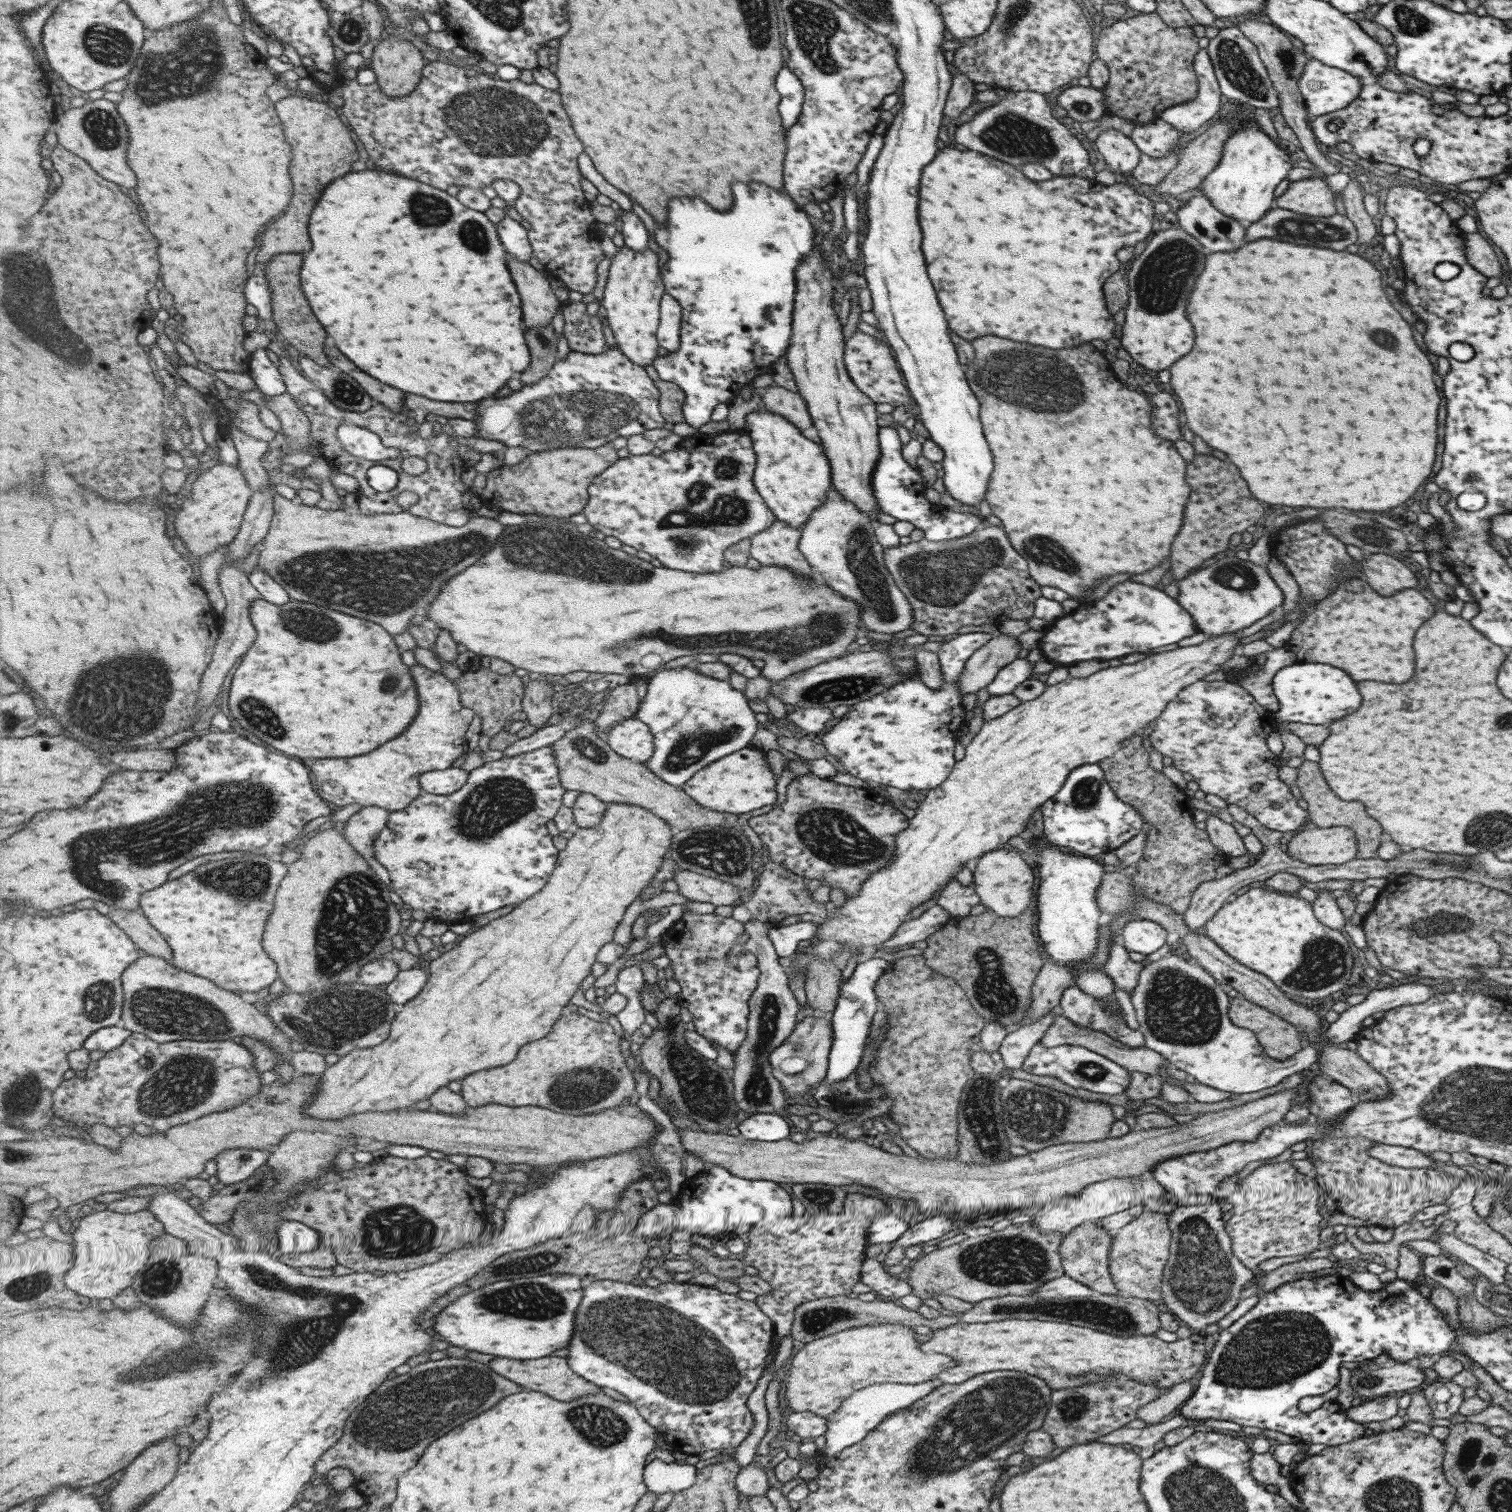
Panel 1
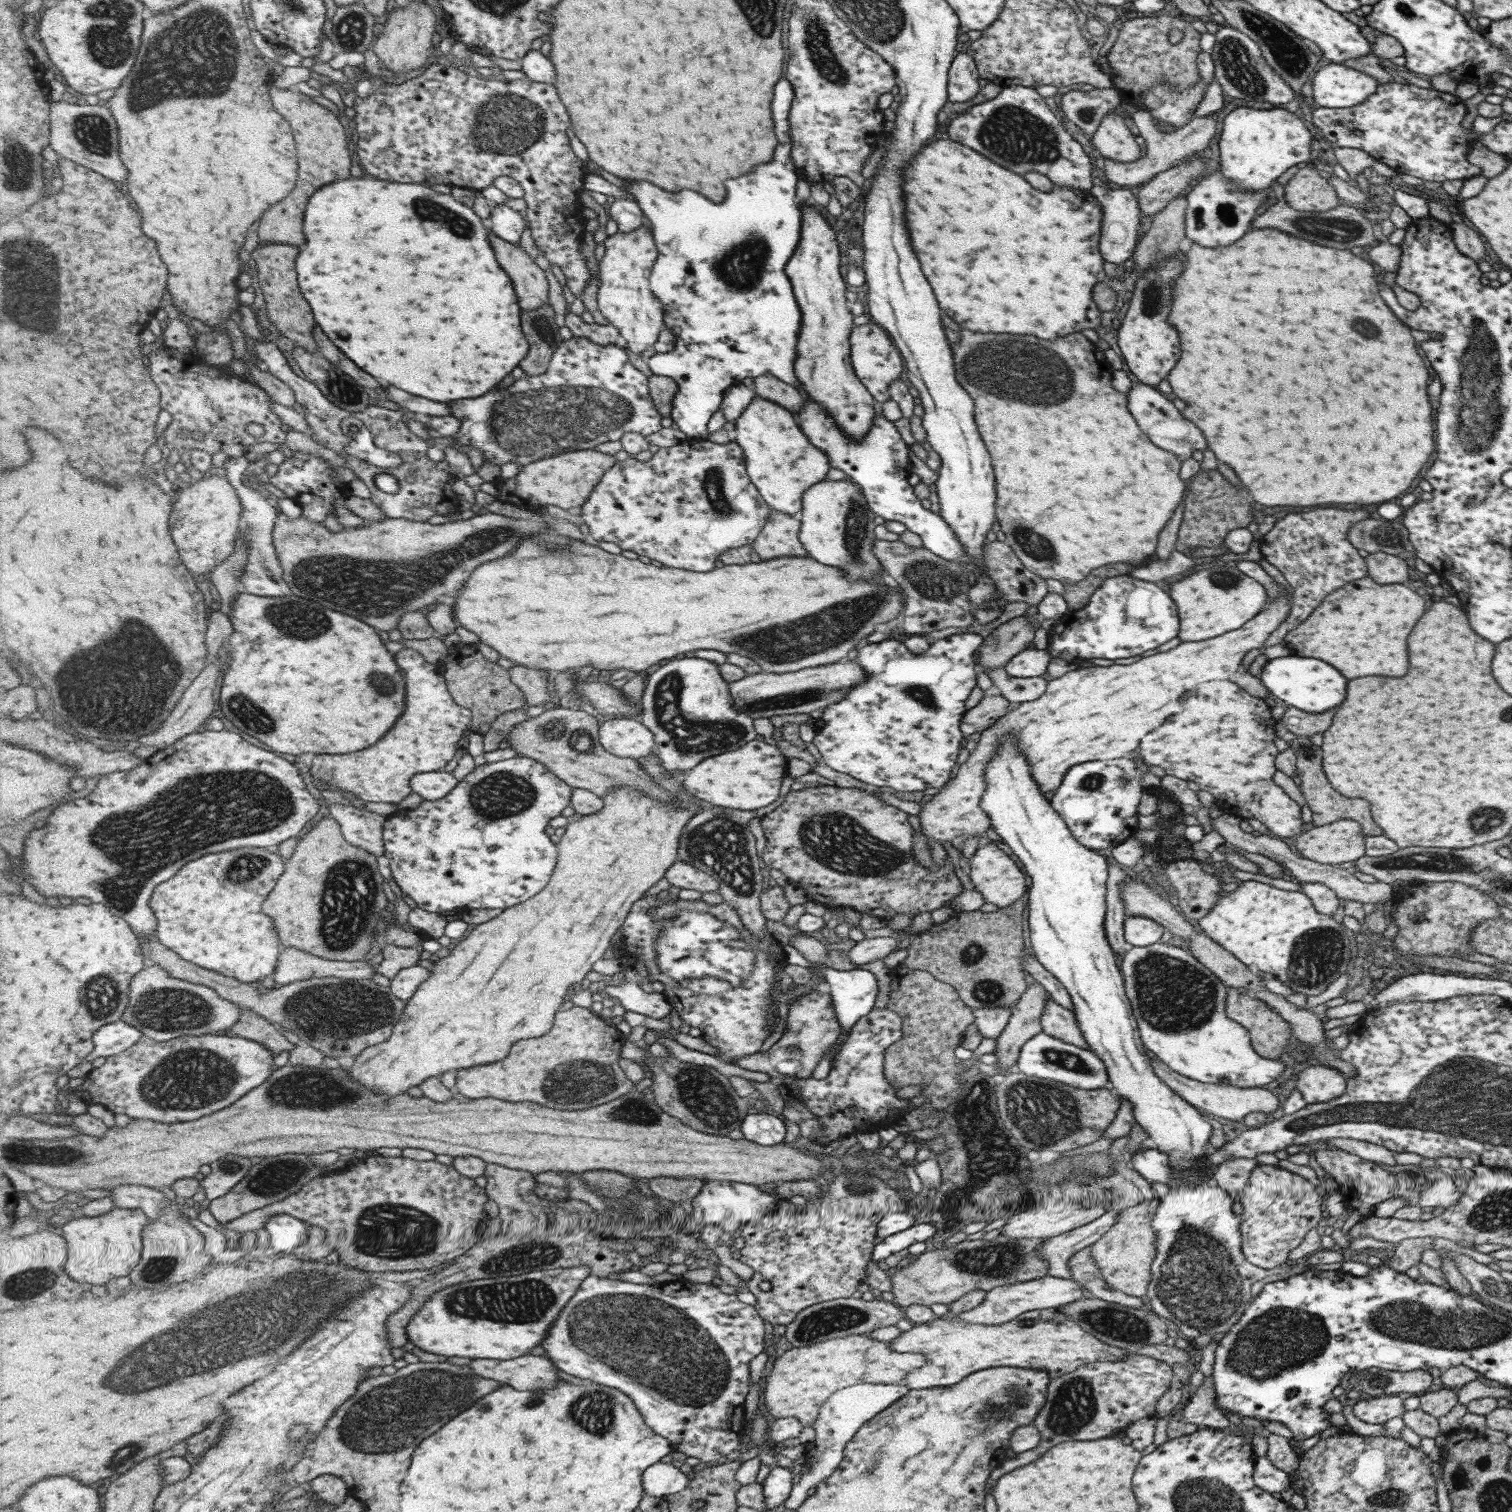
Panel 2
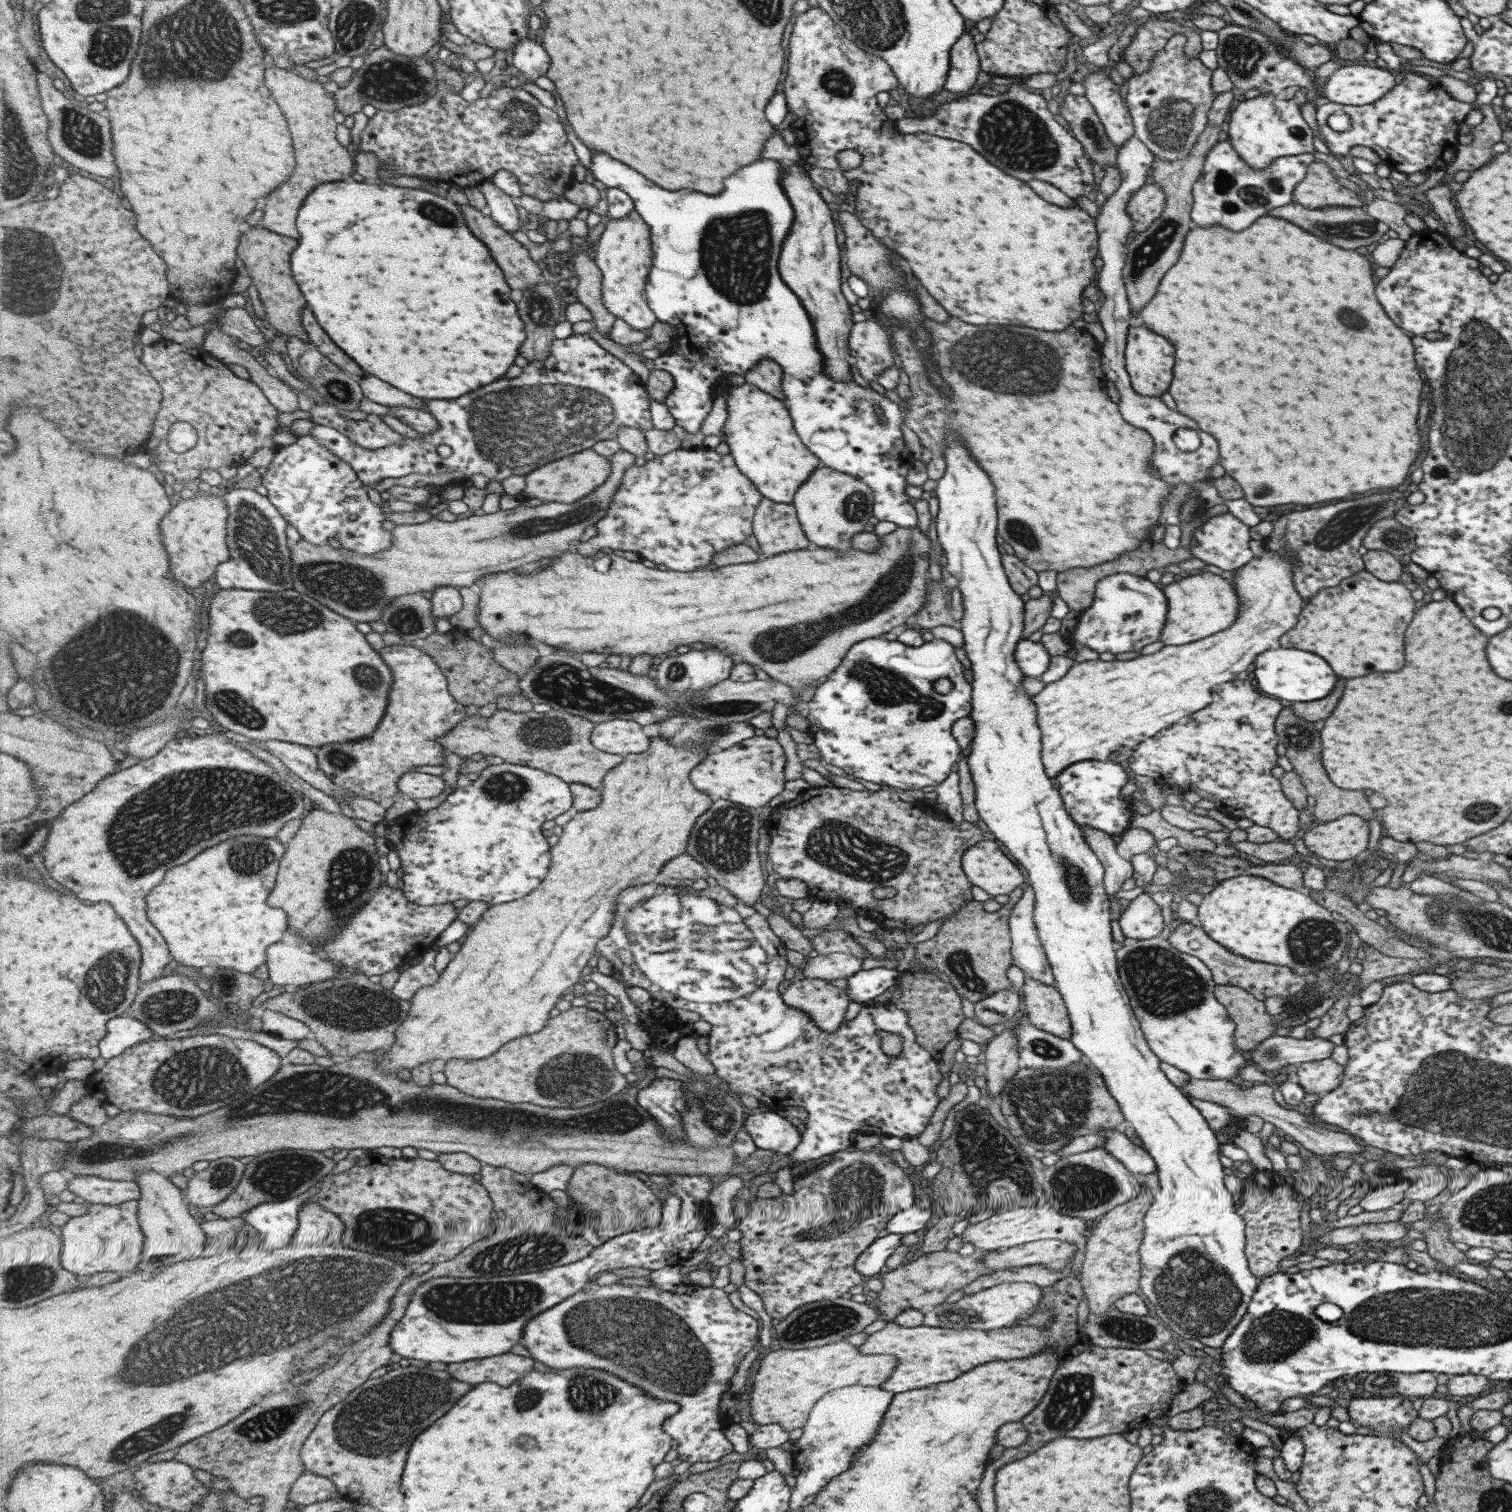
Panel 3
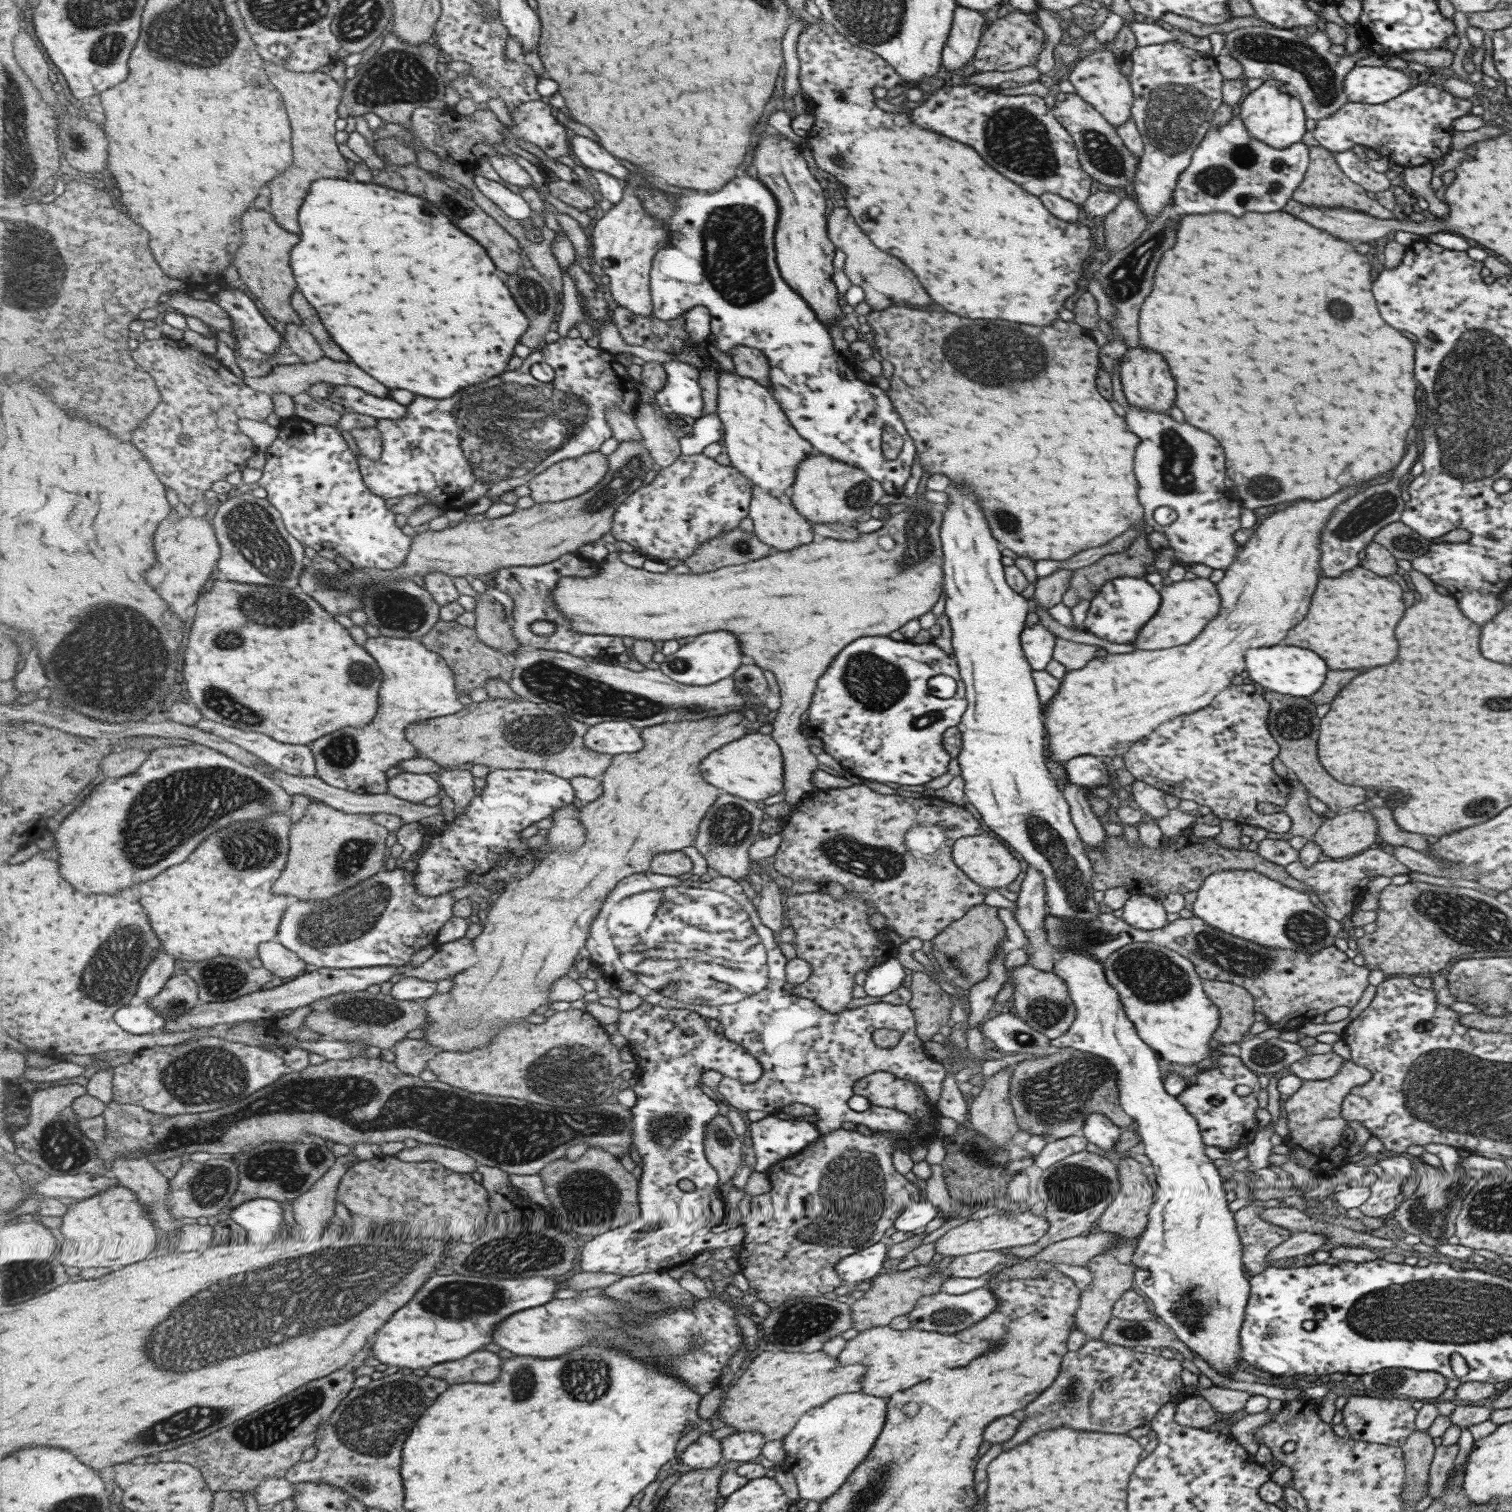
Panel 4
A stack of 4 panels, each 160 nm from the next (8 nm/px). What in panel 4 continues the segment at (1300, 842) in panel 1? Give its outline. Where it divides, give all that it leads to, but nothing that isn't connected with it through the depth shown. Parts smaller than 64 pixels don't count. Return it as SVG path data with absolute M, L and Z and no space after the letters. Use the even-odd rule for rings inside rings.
M1347 810L1324 816L1311 841L1317 843L1325 856L1338 859L1369 849L1376 834L1374 814Z

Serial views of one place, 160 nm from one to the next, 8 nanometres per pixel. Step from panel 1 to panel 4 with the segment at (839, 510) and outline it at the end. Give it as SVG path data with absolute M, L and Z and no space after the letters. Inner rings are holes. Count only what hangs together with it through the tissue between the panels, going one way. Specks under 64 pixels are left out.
M815 452L797 464L786 501L794 505L811 525L846 524L851 520L862 521L883 495L880 484L868 477L864 470Z

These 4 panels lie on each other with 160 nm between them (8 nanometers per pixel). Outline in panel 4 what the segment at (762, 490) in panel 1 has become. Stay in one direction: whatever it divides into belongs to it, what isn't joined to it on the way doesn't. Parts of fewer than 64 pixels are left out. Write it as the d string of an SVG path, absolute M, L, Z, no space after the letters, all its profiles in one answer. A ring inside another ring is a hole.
M716 371L719 379L716 414L723 421L724 446L731 464L752 480L754 486L782 499L794 481L797 464L813 455L815 448L810 441L799 435L778 401L764 385L752 378L739 376L737 372Z

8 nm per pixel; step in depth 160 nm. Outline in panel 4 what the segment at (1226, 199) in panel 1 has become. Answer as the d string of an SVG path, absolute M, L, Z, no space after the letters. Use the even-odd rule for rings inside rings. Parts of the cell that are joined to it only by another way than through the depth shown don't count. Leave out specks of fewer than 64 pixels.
M1278 80L1263 81L1258 88L1249 91L1241 104L1239 104L1239 118L1249 134L1249 138L1257 139L1269 148L1285 150L1291 144L1301 142L1306 132L1304 110L1297 92L1283 87Z

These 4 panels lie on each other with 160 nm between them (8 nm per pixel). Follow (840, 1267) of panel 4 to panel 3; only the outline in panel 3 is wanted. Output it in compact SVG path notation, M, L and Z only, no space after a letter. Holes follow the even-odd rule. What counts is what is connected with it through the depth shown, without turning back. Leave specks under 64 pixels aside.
M887 1234L876 1238L856 1259L854 1270L864 1278L878 1276L879 1270L885 1266L887 1257L900 1244L901 1235Z

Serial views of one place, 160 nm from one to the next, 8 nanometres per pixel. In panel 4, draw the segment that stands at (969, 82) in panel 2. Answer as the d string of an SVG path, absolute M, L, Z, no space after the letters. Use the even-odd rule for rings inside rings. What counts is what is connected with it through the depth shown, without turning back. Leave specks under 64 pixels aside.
M955 5L947 40L940 52L942 65L947 70L961 73L962 67L974 55L983 27L983 16L979 11Z

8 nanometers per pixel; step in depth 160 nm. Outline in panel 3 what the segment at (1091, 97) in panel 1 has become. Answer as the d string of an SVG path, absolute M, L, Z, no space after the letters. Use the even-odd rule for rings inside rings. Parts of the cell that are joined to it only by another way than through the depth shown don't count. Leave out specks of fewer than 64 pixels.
M1067 93L1058 107L1058 114L1065 119L1069 131L1083 147L1083 153L1090 162L1101 167L1116 165L1118 148L1115 148L1105 136L1098 117L1087 99L1083 95Z

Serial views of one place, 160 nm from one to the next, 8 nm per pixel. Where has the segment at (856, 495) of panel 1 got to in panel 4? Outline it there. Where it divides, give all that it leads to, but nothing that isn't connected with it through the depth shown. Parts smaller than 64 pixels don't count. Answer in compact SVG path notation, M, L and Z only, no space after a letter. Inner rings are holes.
M767 126L766 131L759 134L752 170L770 190L778 208L774 228L774 259L779 274L829 330L829 324L844 315L837 305L837 291L831 282L831 259L835 249L827 238L825 198L822 197L821 186L809 174L805 161L793 142Z

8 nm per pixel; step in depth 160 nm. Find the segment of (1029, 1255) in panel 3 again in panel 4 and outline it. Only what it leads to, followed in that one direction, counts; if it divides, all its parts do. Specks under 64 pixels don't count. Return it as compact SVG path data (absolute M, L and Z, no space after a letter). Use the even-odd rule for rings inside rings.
M979 1251L963 1256L953 1257L947 1267L947 1275L955 1278L977 1278L991 1270L996 1264L1001 1264L1016 1256L1005 1255L997 1251Z

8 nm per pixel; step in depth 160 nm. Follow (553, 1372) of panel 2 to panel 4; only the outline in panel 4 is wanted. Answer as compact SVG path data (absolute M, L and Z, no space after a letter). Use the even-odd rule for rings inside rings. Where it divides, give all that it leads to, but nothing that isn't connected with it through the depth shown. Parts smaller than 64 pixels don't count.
M479 1350L467 1358L445 1363L436 1364L430 1367L429 1376L442 1378L451 1385L463 1383L481 1383L493 1382L501 1374L501 1356L489 1350Z

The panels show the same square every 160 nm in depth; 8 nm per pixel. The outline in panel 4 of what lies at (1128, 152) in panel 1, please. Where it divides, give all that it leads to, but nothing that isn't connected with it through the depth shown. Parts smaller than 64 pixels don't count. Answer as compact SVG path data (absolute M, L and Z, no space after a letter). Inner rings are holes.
M1103 44L1098 50L1083 53L1071 61L1070 69L1061 75L1071 83L1074 93L1090 104L1114 129L1129 120L1134 99L1128 78L1119 71L1119 60L1111 52L1111 45Z

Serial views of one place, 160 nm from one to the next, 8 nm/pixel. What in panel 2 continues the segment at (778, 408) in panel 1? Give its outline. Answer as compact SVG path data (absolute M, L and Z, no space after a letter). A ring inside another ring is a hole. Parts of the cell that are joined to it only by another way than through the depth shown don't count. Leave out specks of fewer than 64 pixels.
M768 375L755 377L755 395L773 401L784 409L791 411L793 416L807 398L789 384Z

